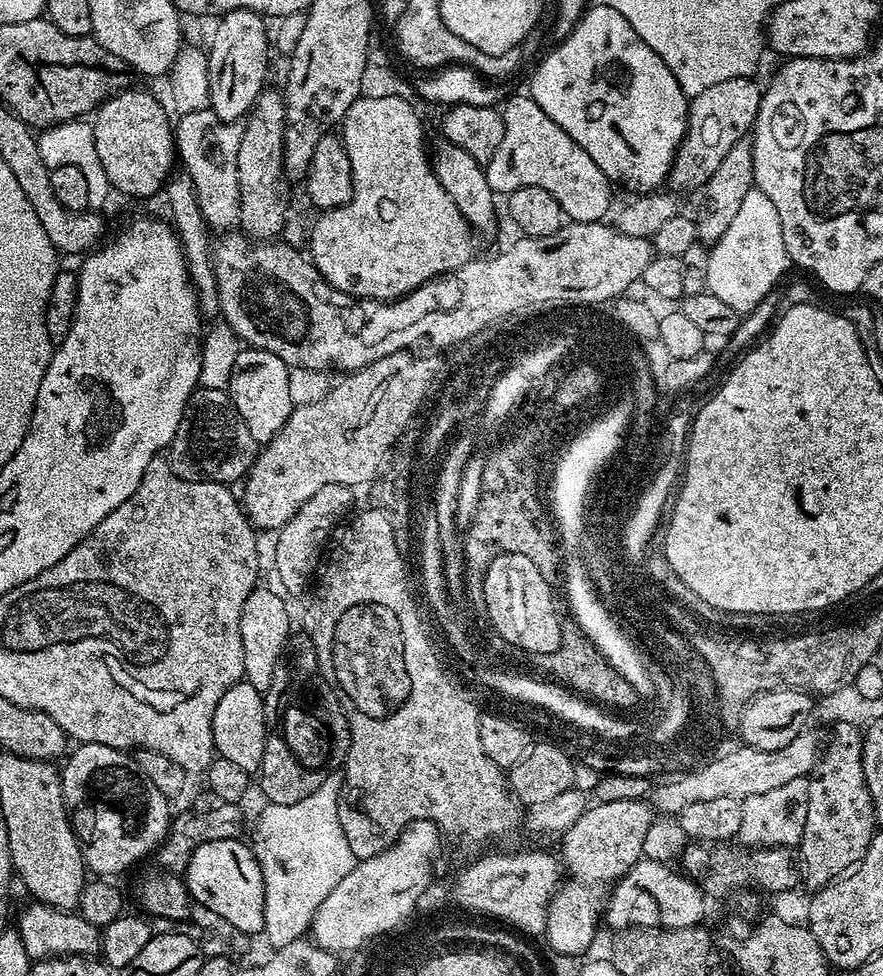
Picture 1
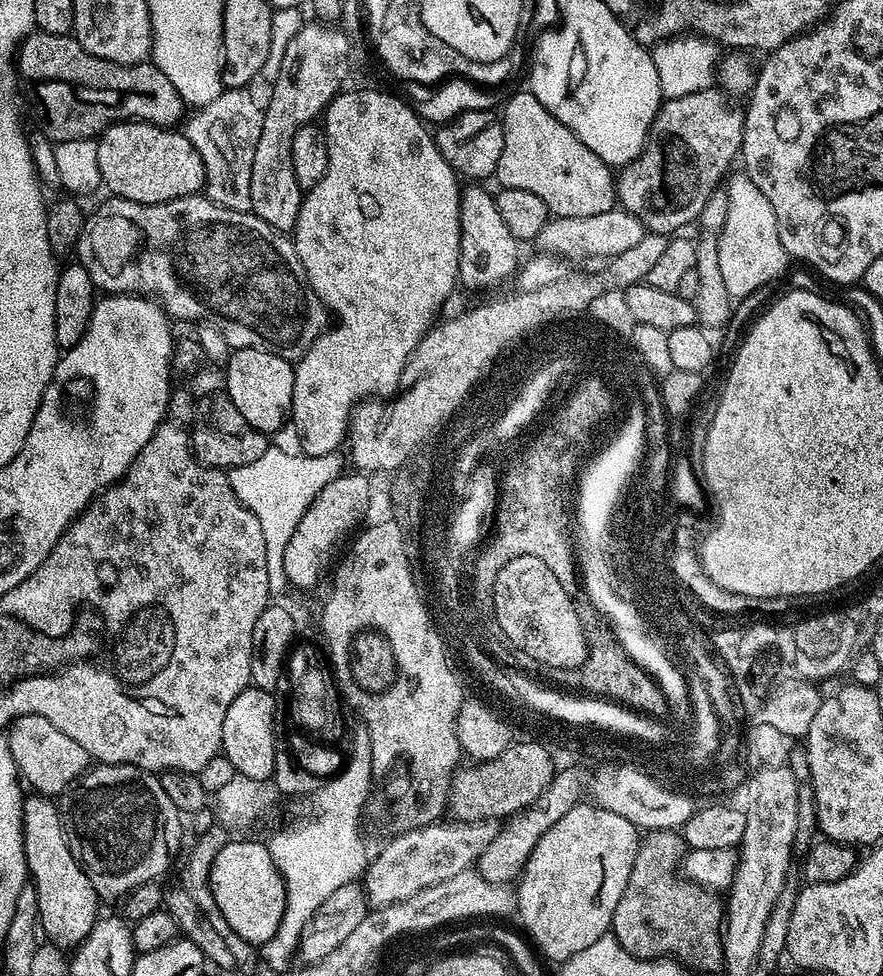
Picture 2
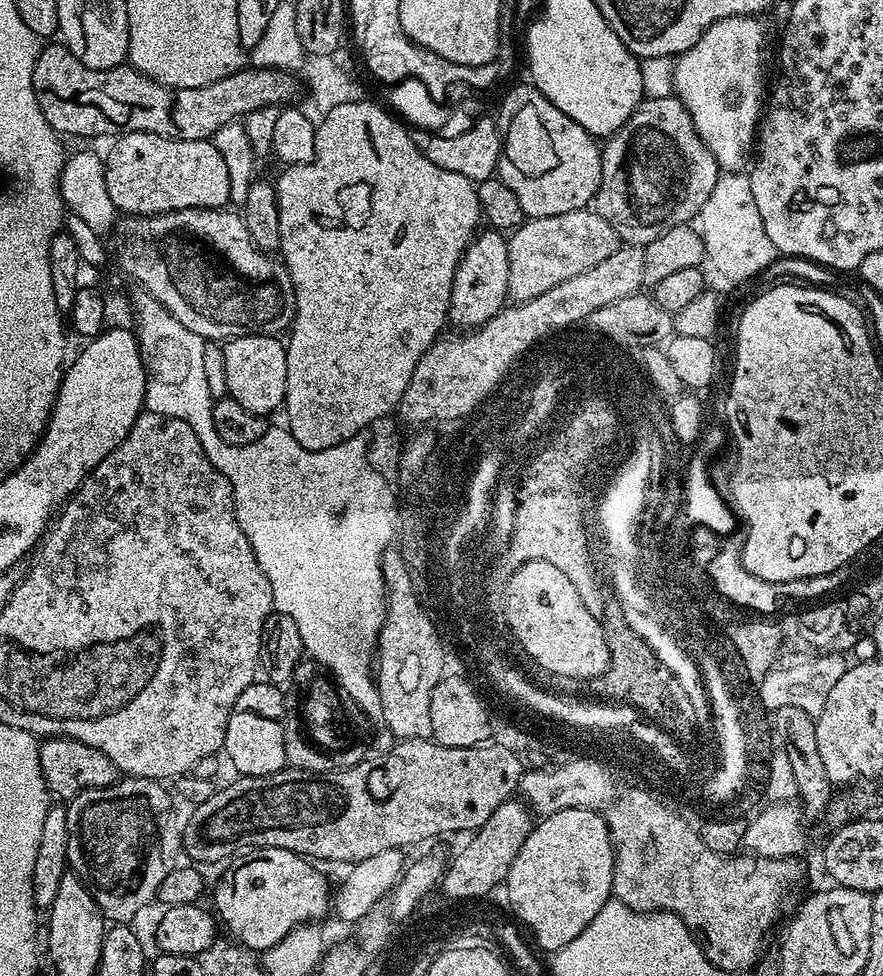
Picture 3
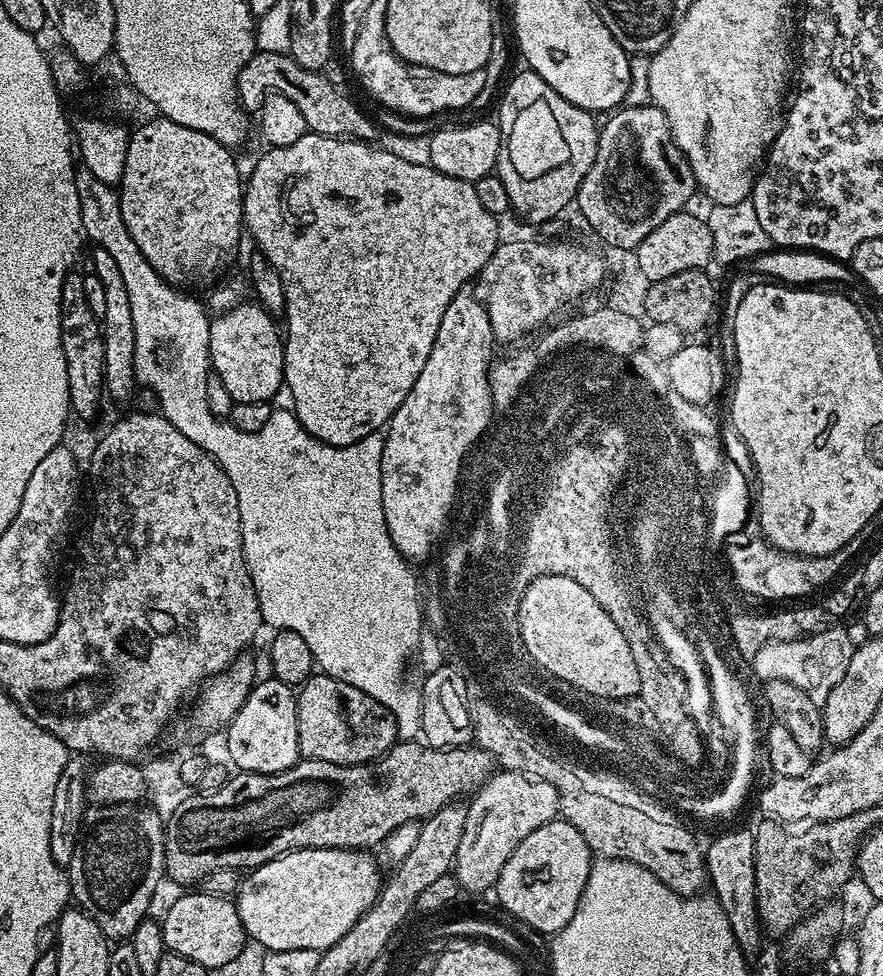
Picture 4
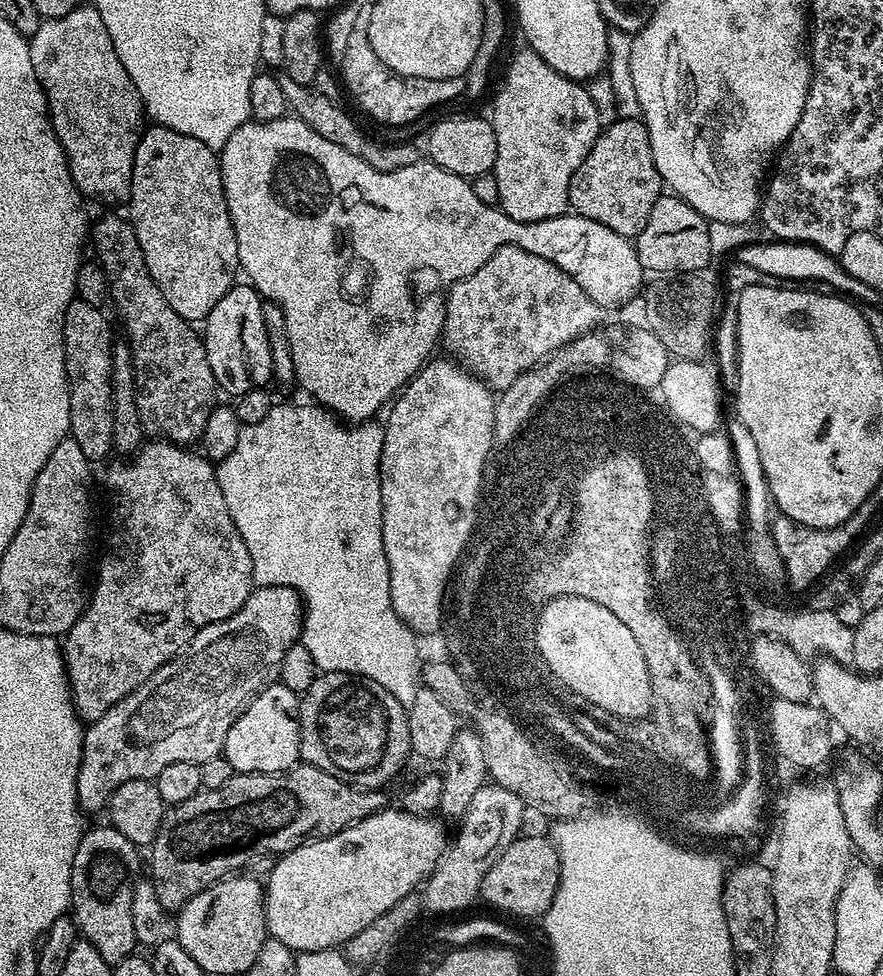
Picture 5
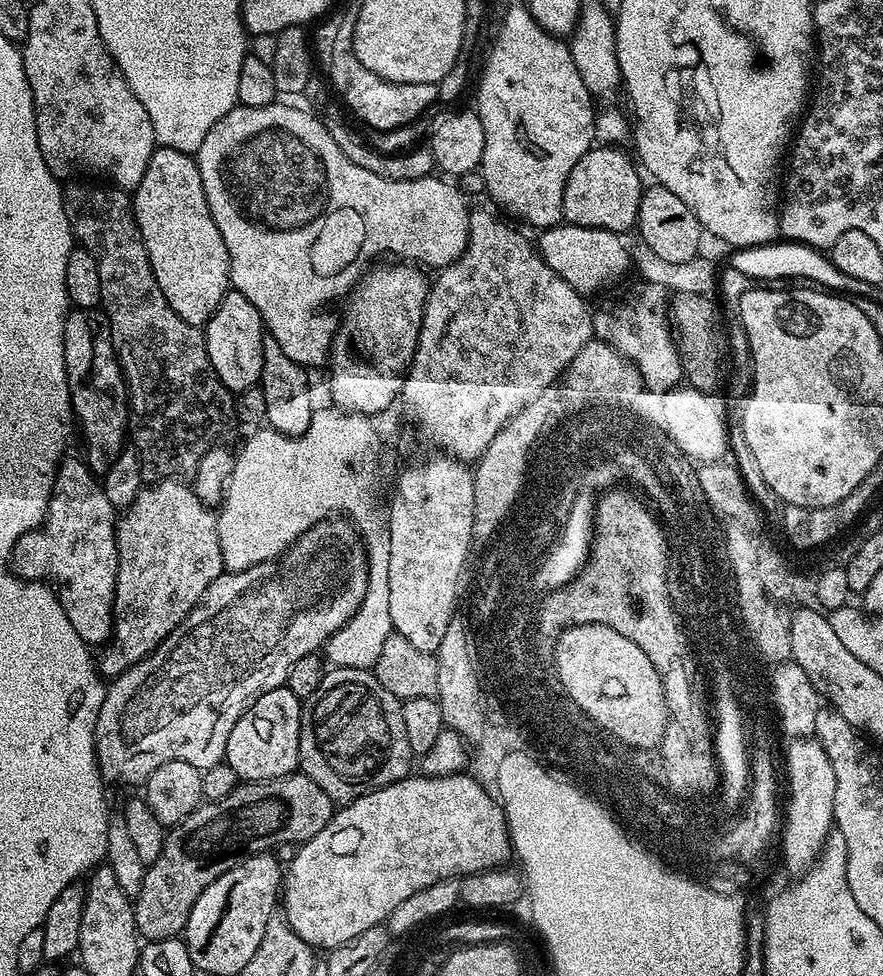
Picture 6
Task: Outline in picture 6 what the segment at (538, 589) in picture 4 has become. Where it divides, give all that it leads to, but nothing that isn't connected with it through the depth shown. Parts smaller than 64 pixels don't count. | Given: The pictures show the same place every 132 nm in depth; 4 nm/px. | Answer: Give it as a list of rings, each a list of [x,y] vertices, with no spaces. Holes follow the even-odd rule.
[[[577,623],[564,629],[562,642],[558,642],[556,647],[556,660],[565,671],[565,685],[572,691],[572,696],[580,699],[580,704],[596,719],[604,720],[606,726],[614,729],[619,736],[625,736],[631,744],[651,744],[654,749],[659,745],[669,721],[663,682],[650,658],[639,646],[630,642],[630,638],[604,624]]]

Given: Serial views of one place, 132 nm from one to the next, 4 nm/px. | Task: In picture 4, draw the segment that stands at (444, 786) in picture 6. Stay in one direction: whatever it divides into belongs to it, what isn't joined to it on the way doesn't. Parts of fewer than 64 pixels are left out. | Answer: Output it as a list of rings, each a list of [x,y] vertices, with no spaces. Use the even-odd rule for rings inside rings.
[[[300,848],[297,852],[287,852],[278,860],[271,860],[262,866],[251,869],[247,873],[240,884],[240,889],[234,896],[234,903],[238,910],[238,918],[242,918],[242,926],[245,933],[251,939],[261,943],[268,952],[281,952],[282,950],[314,950],[315,952],[323,952],[324,949],[334,946],[334,942],[338,942],[338,938],[342,938],[342,934],[346,934],[346,930],[350,930],[354,926],[354,922],[358,922],[358,918],[362,918],[362,914],[369,906],[378,898],[382,887],[382,875],[380,876],[380,868],[376,865],[376,860],[372,857],[373,853],[368,850],[358,848]]]

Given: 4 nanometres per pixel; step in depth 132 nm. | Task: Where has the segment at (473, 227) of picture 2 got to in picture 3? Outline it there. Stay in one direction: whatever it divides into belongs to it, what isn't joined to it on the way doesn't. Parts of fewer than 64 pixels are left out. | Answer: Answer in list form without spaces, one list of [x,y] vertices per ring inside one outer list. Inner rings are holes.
[[[481,231],[469,244],[463,258],[458,262],[454,282],[450,290],[448,320],[456,323],[460,330],[481,328],[494,318],[509,299],[508,279],[510,278],[510,258],[508,241],[499,231]]]

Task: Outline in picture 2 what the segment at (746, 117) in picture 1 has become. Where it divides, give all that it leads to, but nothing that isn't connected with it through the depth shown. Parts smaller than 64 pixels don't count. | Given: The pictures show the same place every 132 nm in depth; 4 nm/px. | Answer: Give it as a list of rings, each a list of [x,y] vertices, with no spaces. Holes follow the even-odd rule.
[[[716,86],[682,98],[665,99],[638,158],[619,169],[615,177],[619,207],[634,214],[647,231],[676,234],[691,220],[699,221],[706,198],[721,187],[732,159],[741,155],[744,113],[739,107],[731,108],[724,99],[725,93]]]

